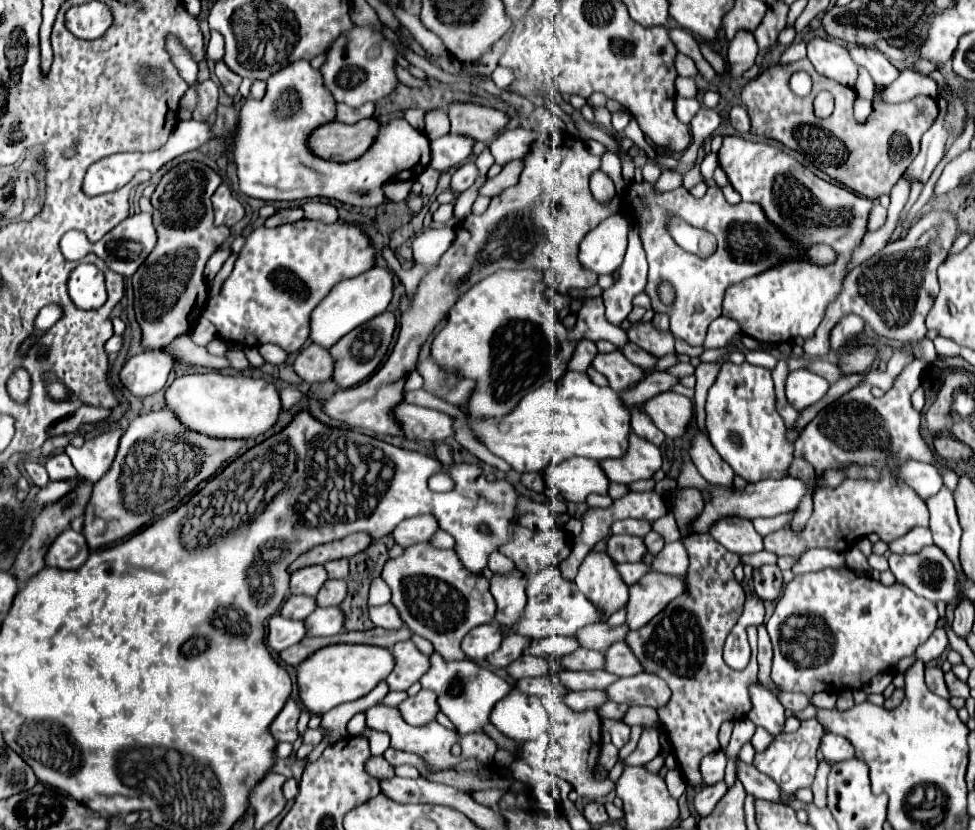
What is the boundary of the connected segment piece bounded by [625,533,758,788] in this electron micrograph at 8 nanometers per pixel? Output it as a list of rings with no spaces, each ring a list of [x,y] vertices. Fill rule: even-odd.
[[[691,533],[681,537],[681,541],[689,556],[685,594],[669,602],[669,606],[665,606],[665,610],[661,610],[661,614],[649,620],[643,628],[627,634],[625,642],[633,648],[643,670],[657,674],[673,690],[669,704],[659,708],[657,716],[667,732],[687,784],[697,788],[703,784],[699,772],[701,758],[719,750],[717,732],[721,722],[741,720],[751,710],[749,686],[758,680],[758,631],[755,626],[747,629],[751,648],[747,668],[741,672],[729,668],[723,660],[723,644],[737,624],[745,604],[745,590],[733,576],[737,554],[725,550],[710,534]]]

